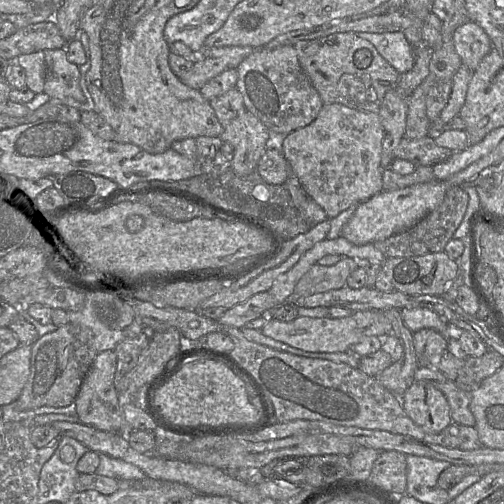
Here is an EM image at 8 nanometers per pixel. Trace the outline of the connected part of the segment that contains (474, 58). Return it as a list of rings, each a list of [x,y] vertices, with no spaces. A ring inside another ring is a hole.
[[[470,21],[455,29],[453,46],[462,64],[474,71],[491,50],[491,40],[477,23]]]

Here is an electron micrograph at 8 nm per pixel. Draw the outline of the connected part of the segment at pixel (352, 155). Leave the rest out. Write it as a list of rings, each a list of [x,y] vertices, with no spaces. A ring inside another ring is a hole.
[[[339,103],[324,104],[310,125],[284,137],[282,153],[290,165],[290,175],[298,178],[307,195],[324,209],[329,219],[332,219],[351,205],[365,202],[383,191],[383,138],[384,131],[377,112],[363,112]]]

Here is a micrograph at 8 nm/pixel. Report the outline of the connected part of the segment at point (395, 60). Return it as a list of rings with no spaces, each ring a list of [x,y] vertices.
[[[402,31],[386,33],[359,32],[356,35],[370,42],[399,74],[412,69],[414,65],[414,47],[411,46]]]

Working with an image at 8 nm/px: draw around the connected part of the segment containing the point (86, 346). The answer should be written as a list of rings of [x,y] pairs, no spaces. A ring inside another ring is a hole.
[[[67,323],[39,337],[31,346],[30,374],[16,400],[16,407],[33,410],[42,406],[59,408],[70,405],[97,353],[90,331],[78,324]]]

